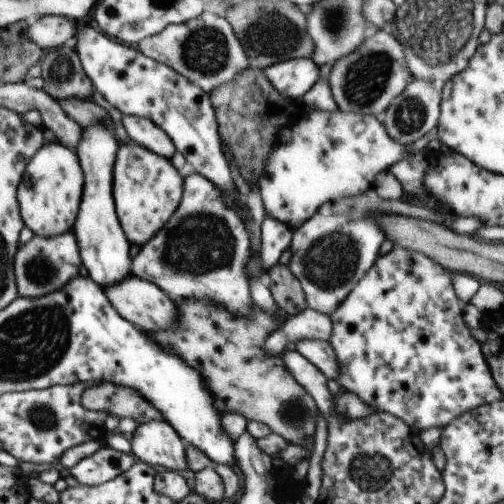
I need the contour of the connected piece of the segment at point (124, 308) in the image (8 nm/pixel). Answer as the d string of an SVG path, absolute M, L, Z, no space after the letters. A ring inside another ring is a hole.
M130 274L106 289L107 297L114 307L128 322L135 324L142 331L158 332L158 330L172 330L178 324L178 306L167 291L163 291L156 283L148 282L134 274Z

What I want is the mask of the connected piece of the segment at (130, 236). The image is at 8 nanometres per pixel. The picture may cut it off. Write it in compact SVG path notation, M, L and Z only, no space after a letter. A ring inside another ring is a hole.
M120 143L114 164L113 184L113 199L120 226L129 242L140 247L154 238L170 220L184 190L184 180L168 158L162 158L162 155L158 156L137 143Z

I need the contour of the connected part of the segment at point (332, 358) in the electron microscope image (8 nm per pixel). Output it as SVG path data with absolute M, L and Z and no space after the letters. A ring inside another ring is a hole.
M300 340L295 342L296 350L307 358L326 376L337 381L340 376L335 350L329 342L324 340Z

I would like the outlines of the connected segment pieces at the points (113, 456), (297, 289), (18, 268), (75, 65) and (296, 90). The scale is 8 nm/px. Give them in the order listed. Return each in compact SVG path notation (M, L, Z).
M101 446L98 452L73 466L70 472L80 485L98 486L126 472L136 461L133 453L125 454L112 447Z
M278 262L269 269L269 275L270 292L281 310L288 316L306 310L307 302L302 285L292 274L289 266Z
M73 230L57 237L34 236L24 246L20 246L14 256L14 274L16 274L16 286L19 287L20 297L40 298L64 289L64 286L78 276L81 253L78 237Z
M73 39L62 46L49 48L41 64L44 92L54 100L65 101L66 98L90 100L94 92L94 85L84 72L75 46L76 41Z
M293 58L263 69L266 78L294 105L317 83L319 66L309 58Z

